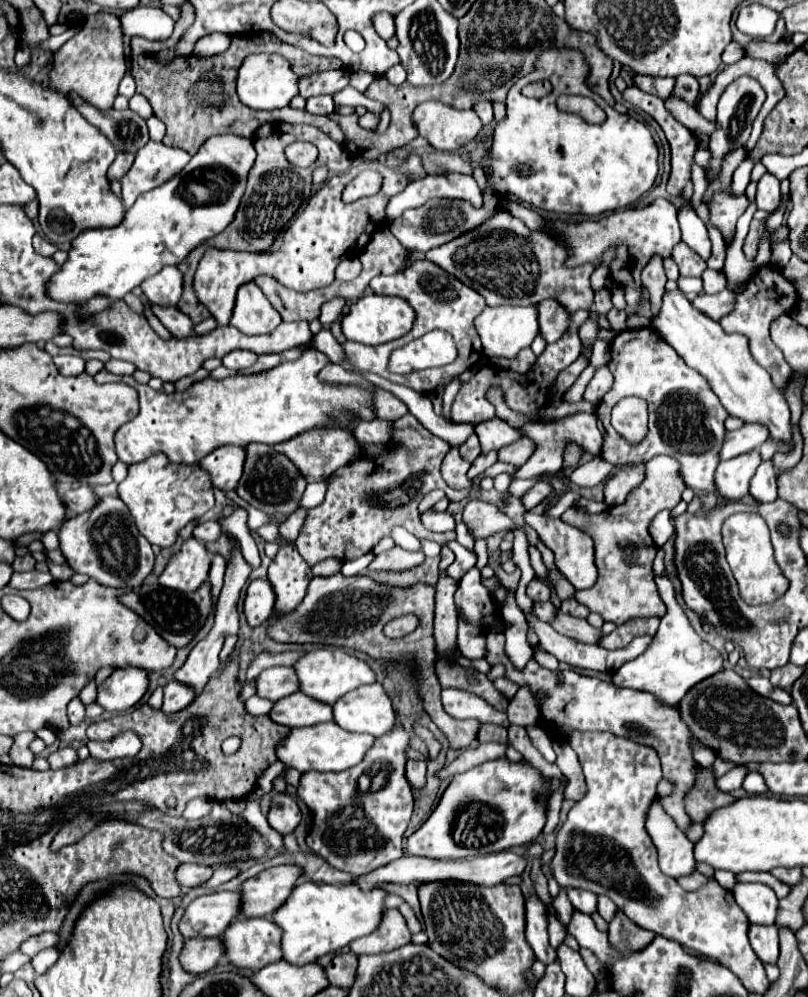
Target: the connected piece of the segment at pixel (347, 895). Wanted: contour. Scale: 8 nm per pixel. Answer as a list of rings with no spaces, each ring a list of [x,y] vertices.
[[[303,881],[299,883],[293,893],[289,895],[289,899],[275,911],[273,915],[273,923],[283,931],[281,937],[281,951],[283,951],[283,959],[291,965],[307,965],[307,963],[315,963],[319,957],[327,955],[327,953],[335,953],[341,947],[345,947],[347,943],[369,935],[377,925],[379,925],[379,917],[383,913],[383,899],[385,899],[385,891],[383,889],[373,889],[373,891],[359,891],[357,885],[353,883],[345,883],[345,885],[315,885],[311,881]]]

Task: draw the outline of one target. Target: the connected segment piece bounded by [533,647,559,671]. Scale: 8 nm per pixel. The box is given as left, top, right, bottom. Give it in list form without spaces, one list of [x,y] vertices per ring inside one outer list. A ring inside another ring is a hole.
[[[533,647],[533,653],[535,653],[535,661],[547,669],[553,669],[553,671],[559,671],[559,661],[555,661],[555,657],[551,657],[547,651],[537,651]]]

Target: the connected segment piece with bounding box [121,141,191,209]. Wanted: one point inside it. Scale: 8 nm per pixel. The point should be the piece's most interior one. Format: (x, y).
(155, 163)

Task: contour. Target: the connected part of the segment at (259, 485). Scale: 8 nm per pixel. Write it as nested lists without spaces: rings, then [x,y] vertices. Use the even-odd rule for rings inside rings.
[[[251,443],[245,447],[245,451],[247,459],[243,477],[237,487],[237,495],[249,505],[261,509],[263,513],[285,513],[285,515],[295,513],[299,509],[299,501],[307,487],[307,481],[301,475],[301,471],[291,461],[287,461],[283,453],[277,453],[271,445]]]

